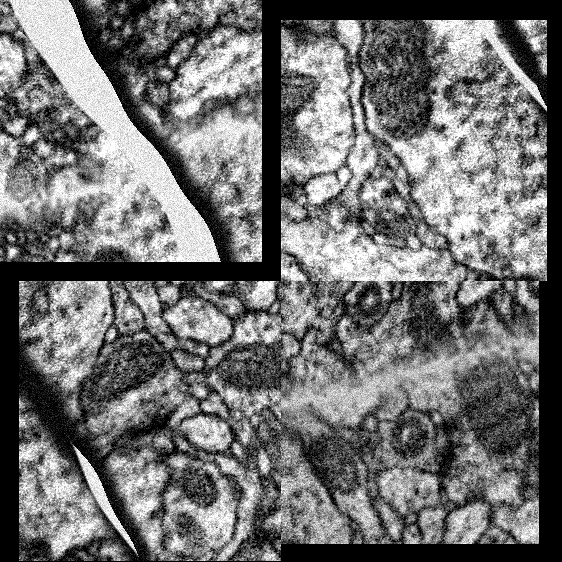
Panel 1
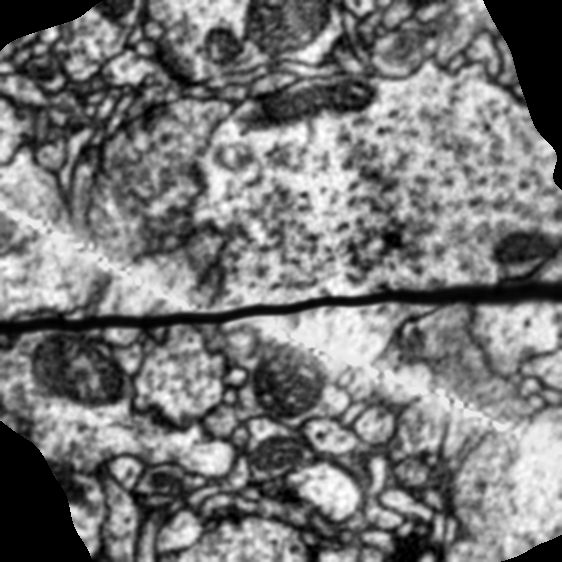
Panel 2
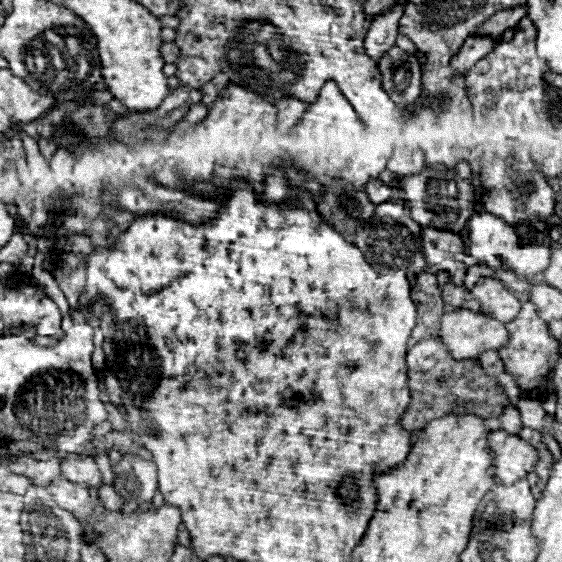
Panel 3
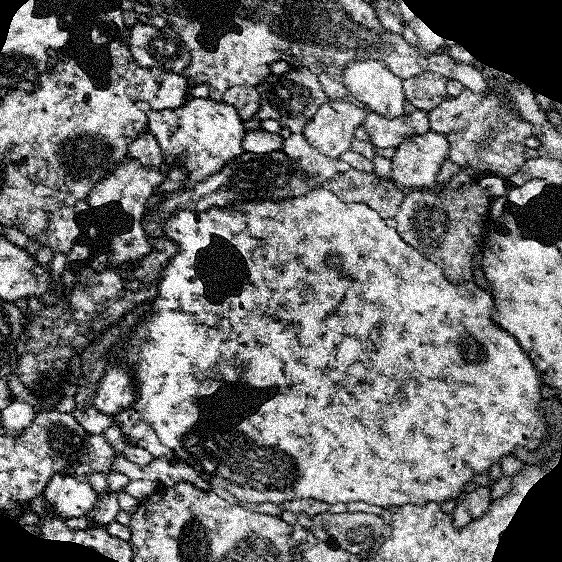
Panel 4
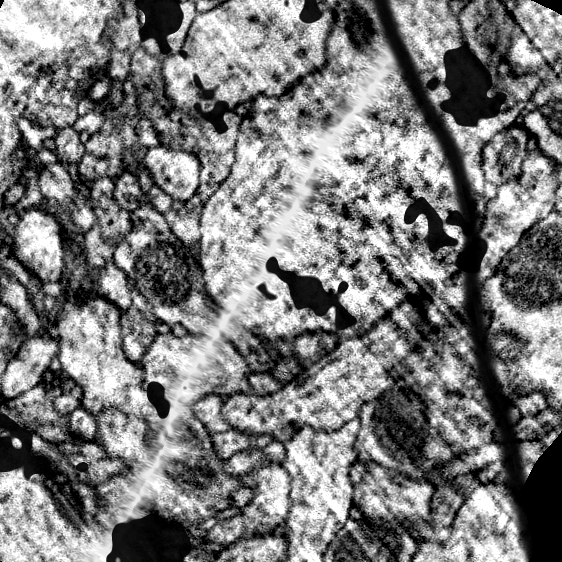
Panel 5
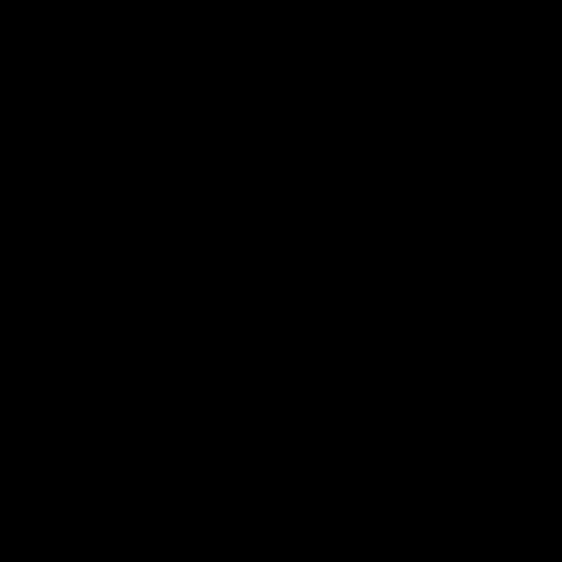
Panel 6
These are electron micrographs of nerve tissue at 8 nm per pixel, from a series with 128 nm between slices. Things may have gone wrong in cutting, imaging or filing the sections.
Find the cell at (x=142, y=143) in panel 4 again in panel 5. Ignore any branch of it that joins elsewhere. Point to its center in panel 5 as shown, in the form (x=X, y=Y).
(x=207, y=409)

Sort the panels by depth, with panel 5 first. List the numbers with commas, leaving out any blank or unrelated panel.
5, 2, 3, 4, 1

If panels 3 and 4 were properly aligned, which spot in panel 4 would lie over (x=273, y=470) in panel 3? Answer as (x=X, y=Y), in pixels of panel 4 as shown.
(x=430, y=406)

